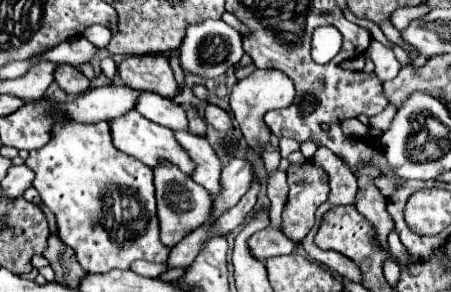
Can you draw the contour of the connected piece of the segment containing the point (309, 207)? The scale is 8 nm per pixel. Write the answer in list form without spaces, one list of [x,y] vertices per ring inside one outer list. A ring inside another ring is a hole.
[[[313,161],[287,167],[287,203],[283,207],[283,233],[301,241],[315,223],[315,209],[329,197],[329,177]]]

